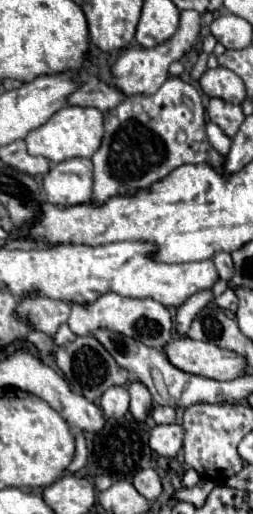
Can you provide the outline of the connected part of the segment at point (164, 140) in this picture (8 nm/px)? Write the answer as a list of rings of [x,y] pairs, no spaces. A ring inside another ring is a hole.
[[[169,76],[155,94],[129,96],[117,108],[105,112],[103,144],[91,160],[95,168],[93,202],[103,204],[115,194],[135,194],[137,190],[151,186],[181,164],[211,162],[211,166],[219,168],[223,156],[207,142],[201,93],[181,78]],[[183,94],[187,94],[187,106],[181,100]]]

